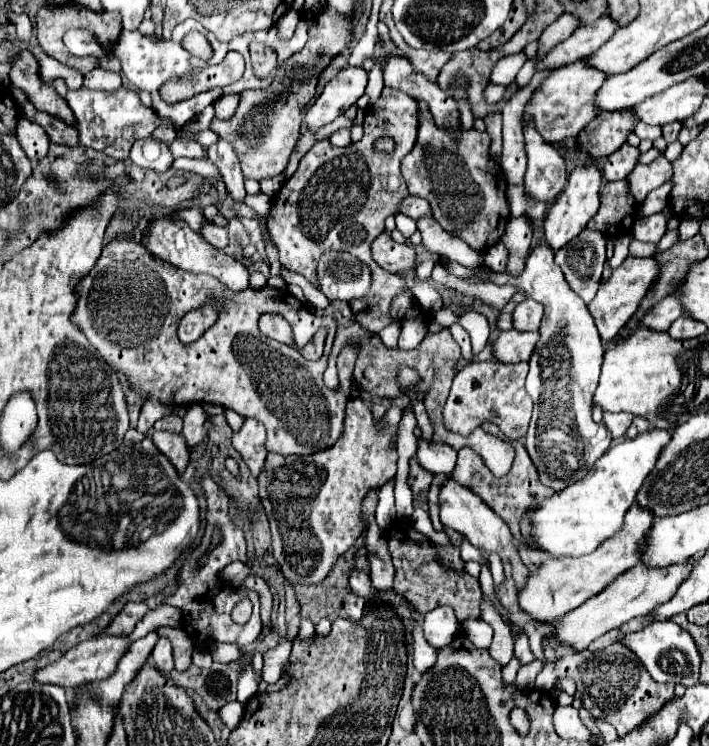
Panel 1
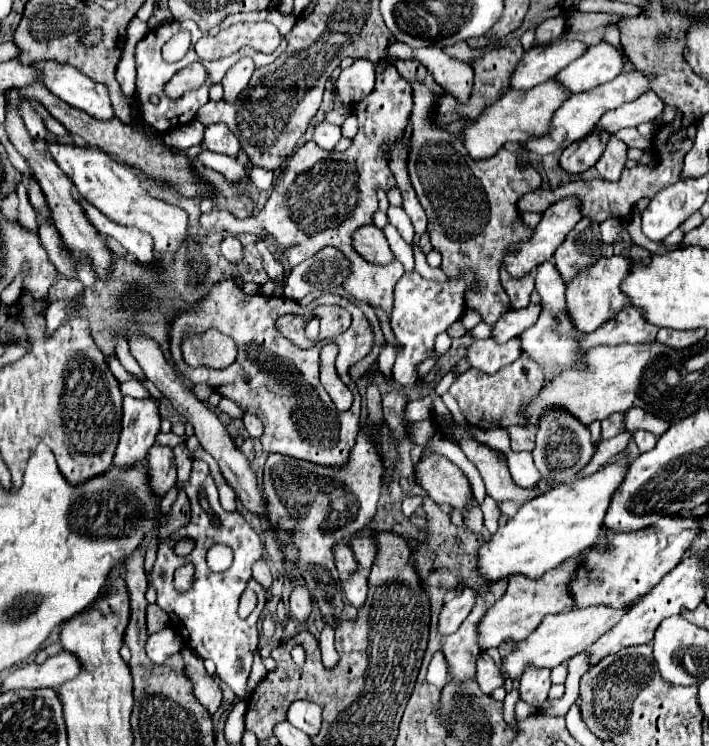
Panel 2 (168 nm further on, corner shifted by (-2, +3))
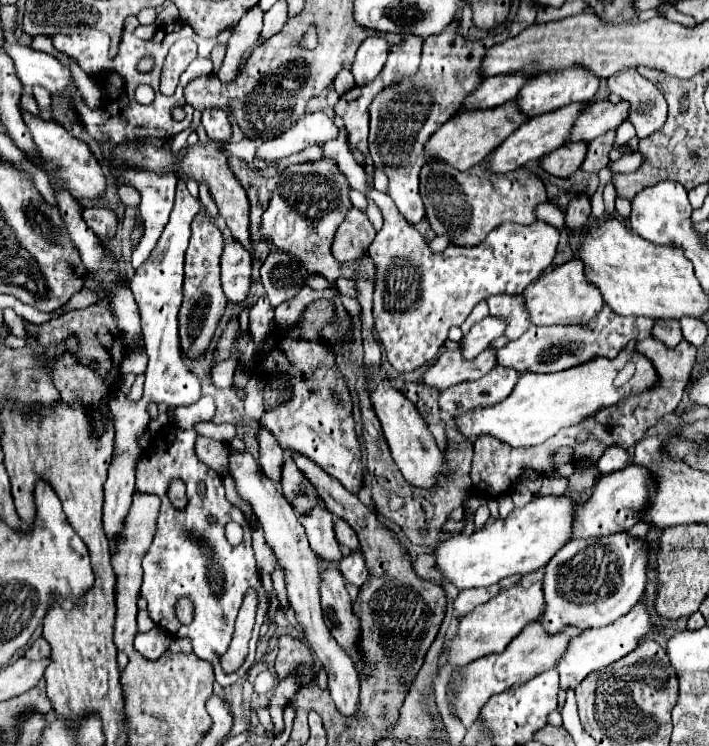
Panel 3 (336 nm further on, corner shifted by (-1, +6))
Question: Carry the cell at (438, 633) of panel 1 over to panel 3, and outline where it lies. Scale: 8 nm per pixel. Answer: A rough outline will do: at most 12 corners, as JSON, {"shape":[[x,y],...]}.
{"shape":[[499,585],[487,589],[463,589],[453,601],[457,617],[487,603]]}

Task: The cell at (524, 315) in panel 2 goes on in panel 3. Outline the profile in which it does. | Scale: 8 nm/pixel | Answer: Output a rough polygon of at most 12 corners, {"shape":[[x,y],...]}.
{"shape":[[485,317],[461,339],[463,357],[473,359],[501,337],[507,323]]}

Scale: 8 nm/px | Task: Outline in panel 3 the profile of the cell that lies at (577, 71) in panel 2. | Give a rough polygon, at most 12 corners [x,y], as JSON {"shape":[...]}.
{"shape":[[583,65],[551,69],[519,91],[535,117],[593,99],[599,77]]}

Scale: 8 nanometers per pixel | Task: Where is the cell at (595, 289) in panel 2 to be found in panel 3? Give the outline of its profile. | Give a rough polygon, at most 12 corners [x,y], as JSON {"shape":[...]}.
{"shape":[[571,259],[523,291],[533,325],[587,325],[605,299]]}

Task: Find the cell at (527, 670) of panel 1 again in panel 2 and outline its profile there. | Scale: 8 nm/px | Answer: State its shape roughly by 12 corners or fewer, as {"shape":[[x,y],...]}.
{"shape":[[513,689],[504,699],[503,717],[513,729],[517,729],[515,706],[520,693]]}

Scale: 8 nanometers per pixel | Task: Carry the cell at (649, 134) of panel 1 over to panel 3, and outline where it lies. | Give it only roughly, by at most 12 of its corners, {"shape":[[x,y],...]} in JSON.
{"shape":[[628,120],[616,130],[615,143],[623,145],[635,136]]}

